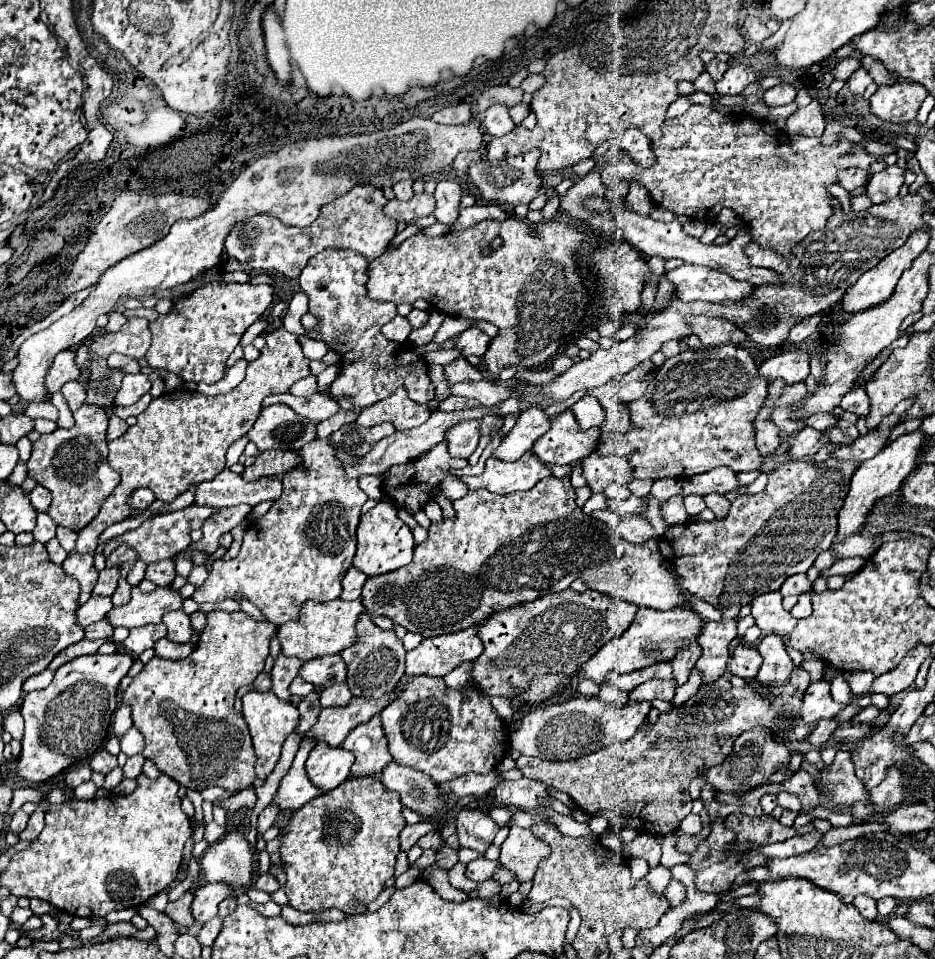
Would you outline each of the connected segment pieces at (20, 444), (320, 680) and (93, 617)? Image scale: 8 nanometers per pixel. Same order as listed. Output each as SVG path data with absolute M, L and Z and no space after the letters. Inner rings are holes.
M22 437L16 444L19 451L19 463L27 463L32 453L32 442L27 437Z
M327 655L315 661L303 663L299 675L305 681L313 683L315 687L327 687L333 683L343 683L347 679L347 665L339 655ZM331 677L333 677L333 683L329 683Z
M91 597L87 603L79 605L79 609L75 611L77 625L87 627L87 625L103 619L111 607L113 607L111 597Z

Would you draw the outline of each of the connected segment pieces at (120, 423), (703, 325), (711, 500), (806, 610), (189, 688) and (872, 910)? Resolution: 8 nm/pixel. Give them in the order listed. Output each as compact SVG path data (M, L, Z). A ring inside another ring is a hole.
M111 415L109 417L109 429L107 429L107 441L113 441L117 437L121 437L125 431L127 431L127 423L123 419L119 419L117 415Z
M693 315L687 317L687 323L705 347L717 347L723 343L741 343L747 339L747 333L743 333L739 327L735 327L735 323L723 317Z
M711 493L711 495L705 495L703 499L705 499L707 507L715 513L717 519L727 517L727 511L729 511L729 505L731 505L731 503L729 503L729 499L727 499L723 493Z
M801 593L797 605L791 609L791 613L797 617L807 617L811 613L811 593ZM803 595L807 595L807 597L803 597Z
M211 611L205 617L207 625L199 635L195 651L181 661L153 657L125 689L123 703L131 707L133 725L145 737L143 755L155 761L161 773L167 773L179 785L195 791L215 785L227 791L241 791L251 787L255 781L257 755L243 715L233 709L235 693L239 687L253 683L253 679L263 671L269 655L269 643L277 633L277 627L269 621L255 621L243 611Z
M857 895L855 899L853 899L853 905L861 911L861 915L863 917L867 917L867 919L875 919L877 917L877 901L875 899L871 899L871 897L867 897L867 895Z

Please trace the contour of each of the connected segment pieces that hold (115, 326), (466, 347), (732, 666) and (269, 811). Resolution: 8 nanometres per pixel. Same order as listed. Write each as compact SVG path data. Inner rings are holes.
M111 311L109 313L109 323L105 325L105 331L107 333L113 333L113 331L119 331L121 325L127 321L127 317L123 313L117 313L117 311Z
M469 327L469 329L465 329L463 333L459 333L459 335L455 337L453 349L461 351L463 357L469 357L469 355L481 357L481 355L487 351L489 341L491 341L491 339L489 339L483 331L479 331L479 329L475 329L475 327Z
M739 643L729 659L729 671L737 677L755 677L761 667L761 655L753 645L743 645Z
M275 803L267 805L267 807L259 813L259 819L257 819L257 831L263 835L263 833L277 821L277 815L279 815L279 805L275 805Z

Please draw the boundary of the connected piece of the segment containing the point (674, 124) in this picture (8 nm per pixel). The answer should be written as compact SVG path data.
M691 105L683 115L675 119L665 119L661 129L663 137L657 143L653 143L655 165L647 169L639 167L631 159L629 151L619 151L619 155L609 159L601 171L605 187L611 189L621 181L637 181L651 193L655 205L661 205L677 215L687 215L691 219L713 219L721 213L723 207L733 209L749 227L753 241L757 241L763 249L773 249L783 259L791 259L791 249L799 245L811 231L823 229L827 219L835 213L835 197L831 197L829 187L835 183L839 185L837 173L847 167L867 169L873 161L877 161L869 157L863 147L859 147L853 141L847 141L845 137L839 137L835 145L817 145L811 151L795 155L791 151L789 137L775 123L751 119L745 115L721 115L703 105Z

